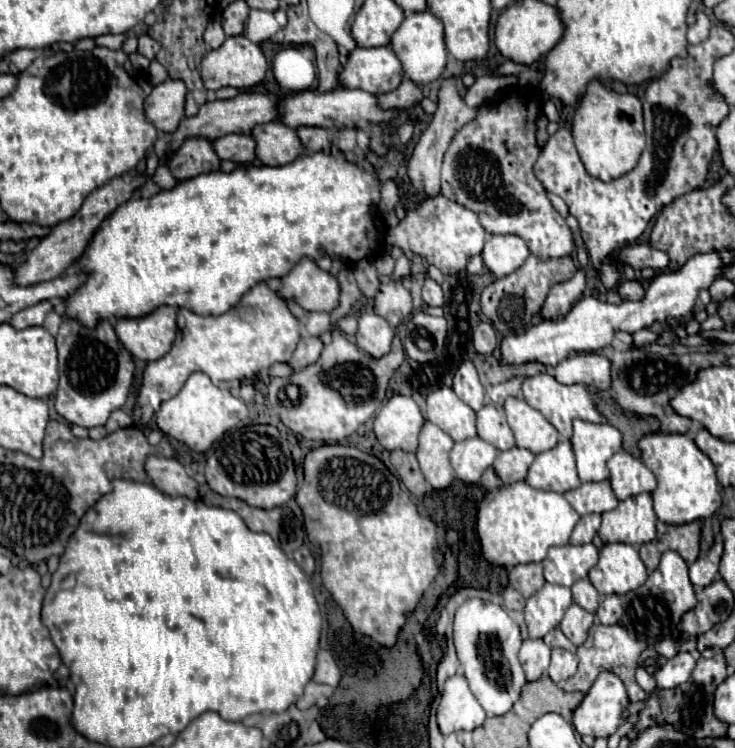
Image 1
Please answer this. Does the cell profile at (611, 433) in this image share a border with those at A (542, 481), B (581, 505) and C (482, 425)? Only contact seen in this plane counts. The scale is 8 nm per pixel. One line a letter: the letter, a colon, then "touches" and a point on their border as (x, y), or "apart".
A: touches (575, 462)
B: touches (595, 480)
C: apart

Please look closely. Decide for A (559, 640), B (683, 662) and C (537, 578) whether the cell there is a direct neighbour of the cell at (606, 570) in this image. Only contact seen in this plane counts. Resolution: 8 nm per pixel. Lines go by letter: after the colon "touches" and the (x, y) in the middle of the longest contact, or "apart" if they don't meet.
A: apart
B: apart
C: apart

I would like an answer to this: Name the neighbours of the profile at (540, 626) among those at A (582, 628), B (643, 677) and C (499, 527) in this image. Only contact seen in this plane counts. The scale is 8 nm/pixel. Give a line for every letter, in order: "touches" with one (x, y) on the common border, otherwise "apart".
A: touches (566, 610)
B: apart
C: apart

